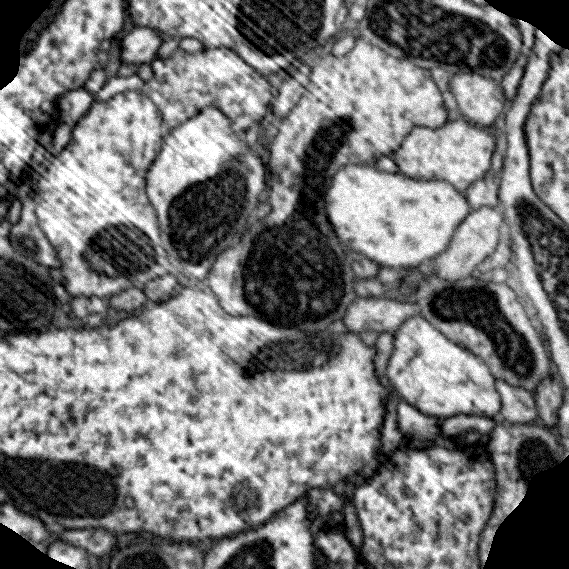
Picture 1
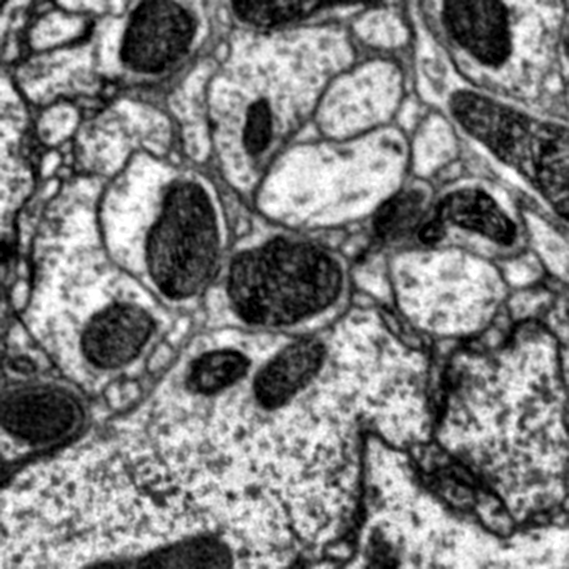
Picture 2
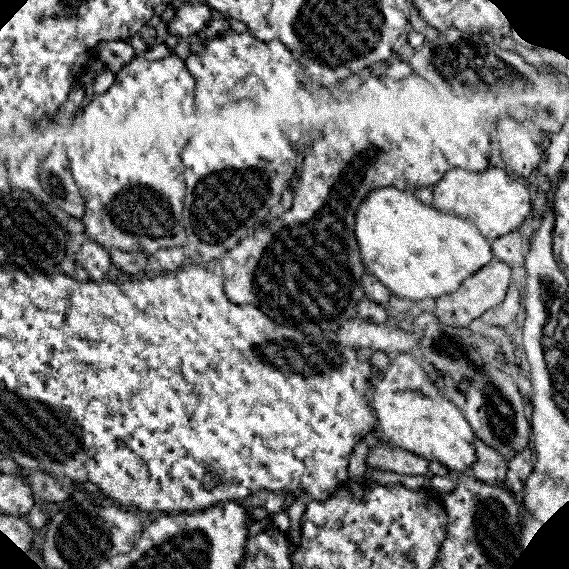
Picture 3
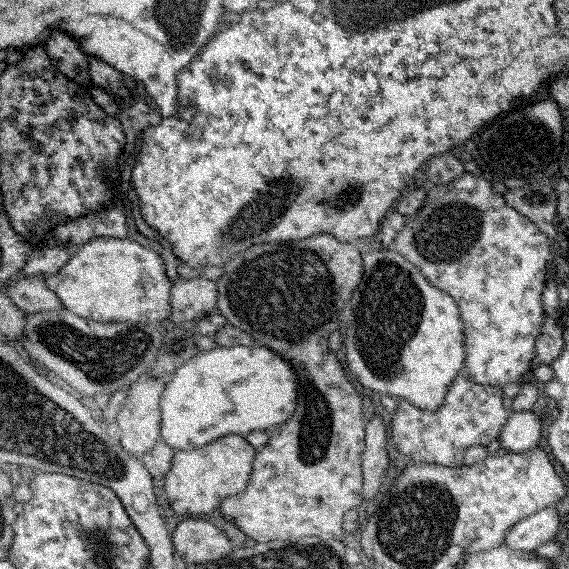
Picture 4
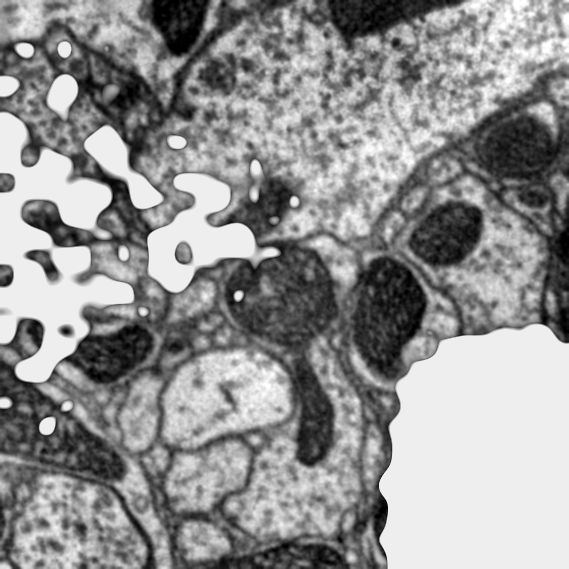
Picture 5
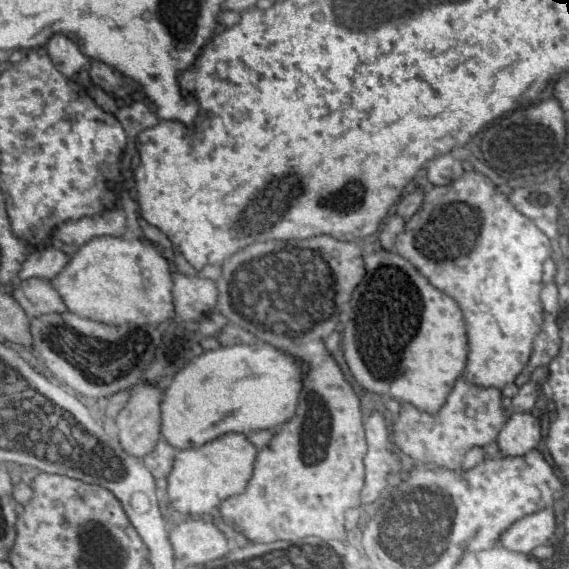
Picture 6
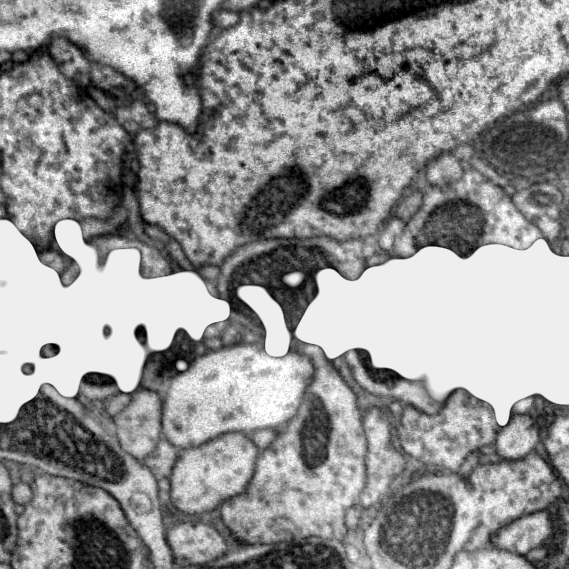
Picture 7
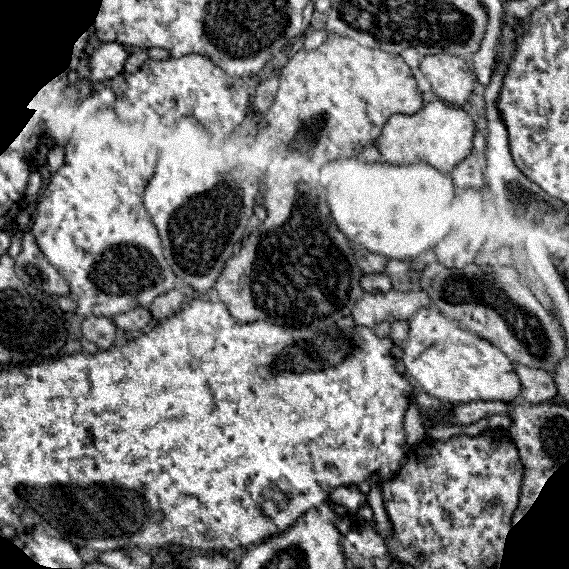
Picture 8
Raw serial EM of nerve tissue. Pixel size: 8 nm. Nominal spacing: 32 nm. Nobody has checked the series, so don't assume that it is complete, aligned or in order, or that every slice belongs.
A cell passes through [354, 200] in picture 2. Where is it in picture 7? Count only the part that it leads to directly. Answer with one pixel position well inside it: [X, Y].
[249, 387]

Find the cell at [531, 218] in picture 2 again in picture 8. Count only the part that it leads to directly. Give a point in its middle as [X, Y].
[567, 377]

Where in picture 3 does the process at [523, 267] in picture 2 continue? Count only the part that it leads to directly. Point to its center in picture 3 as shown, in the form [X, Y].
[490, 465]

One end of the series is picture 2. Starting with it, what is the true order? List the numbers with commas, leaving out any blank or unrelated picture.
2, 7, 6, 4, 5, 1, 8, 3

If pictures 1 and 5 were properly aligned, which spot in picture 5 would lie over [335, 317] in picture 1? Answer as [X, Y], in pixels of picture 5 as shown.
[224, 280]

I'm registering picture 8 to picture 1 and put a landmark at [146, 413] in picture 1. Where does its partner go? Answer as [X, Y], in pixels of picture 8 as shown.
[166, 428]

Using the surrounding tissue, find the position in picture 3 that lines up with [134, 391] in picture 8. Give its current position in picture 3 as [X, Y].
[108, 329]

